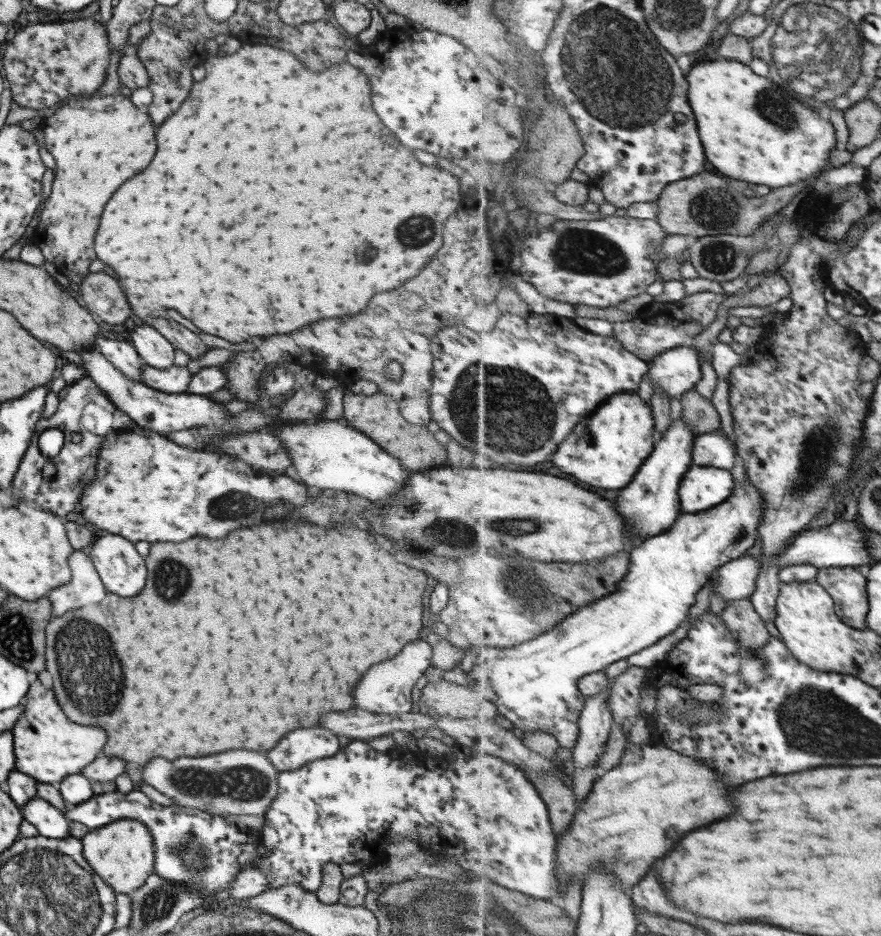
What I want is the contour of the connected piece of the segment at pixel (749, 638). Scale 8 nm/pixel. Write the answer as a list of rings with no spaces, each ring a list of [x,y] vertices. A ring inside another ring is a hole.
[[[751,599],[732,603],[723,612],[722,617],[734,633],[734,639],[740,641],[745,648],[750,648],[750,652],[756,648],[764,649],[772,641],[772,634],[766,626],[766,621],[756,610]]]

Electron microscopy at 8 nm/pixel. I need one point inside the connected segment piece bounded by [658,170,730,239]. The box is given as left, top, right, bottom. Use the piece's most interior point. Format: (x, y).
(676, 202)

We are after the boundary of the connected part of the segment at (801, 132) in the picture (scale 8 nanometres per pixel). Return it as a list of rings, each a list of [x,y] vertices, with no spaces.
[[[726,58],[716,60],[716,62],[698,64],[698,66],[690,72],[690,86],[692,86],[692,90],[690,90],[690,100],[694,102],[694,110],[696,110],[696,114],[698,114],[698,126],[700,126],[700,130],[702,130],[702,140],[706,142],[708,158],[716,164],[716,168],[720,168],[720,170],[726,172],[728,176],[752,184],[766,184],[773,190],[790,186],[790,184],[801,184],[801,182],[809,180],[809,178],[814,178],[817,174],[821,174],[825,168],[829,168],[832,153],[838,149],[838,132],[836,132],[836,126],[834,126],[830,120],[826,120],[820,112],[816,112],[814,108],[810,108],[810,106],[804,104],[802,100],[798,100],[796,94],[791,90],[780,88],[769,76],[764,78],[764,76],[756,74],[756,72],[750,68],[749,64]]]

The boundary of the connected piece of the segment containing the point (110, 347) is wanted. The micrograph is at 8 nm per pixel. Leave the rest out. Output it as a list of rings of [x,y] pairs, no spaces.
[[[102,334],[95,336],[95,348],[128,378],[143,383],[141,366],[144,362],[135,352],[133,345]]]

